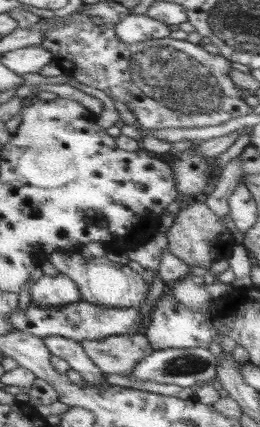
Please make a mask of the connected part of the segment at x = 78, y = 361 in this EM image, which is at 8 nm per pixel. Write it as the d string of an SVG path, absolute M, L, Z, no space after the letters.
M60 336L45 337L44 341L53 355L66 360L71 369L83 376L85 382L94 385L106 383L105 373L89 358L82 343Z

